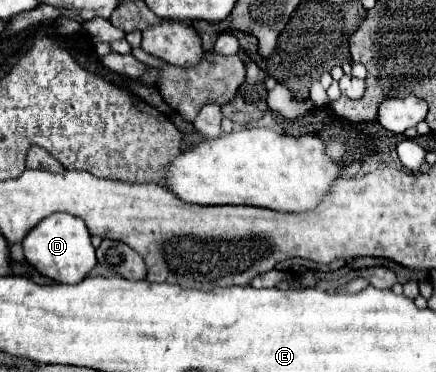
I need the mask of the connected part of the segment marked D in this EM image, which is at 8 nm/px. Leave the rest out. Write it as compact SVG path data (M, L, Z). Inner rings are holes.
M53 214L39 222L23 240L23 252L31 266L37 268L43 276L61 282L61 284L77 284L81 282L97 264L95 248L91 244L91 234L81 222L71 214Z

